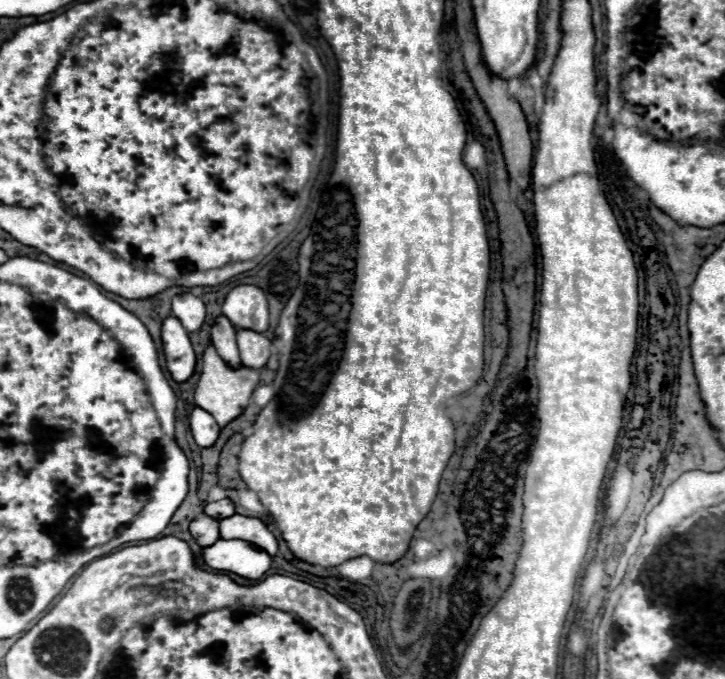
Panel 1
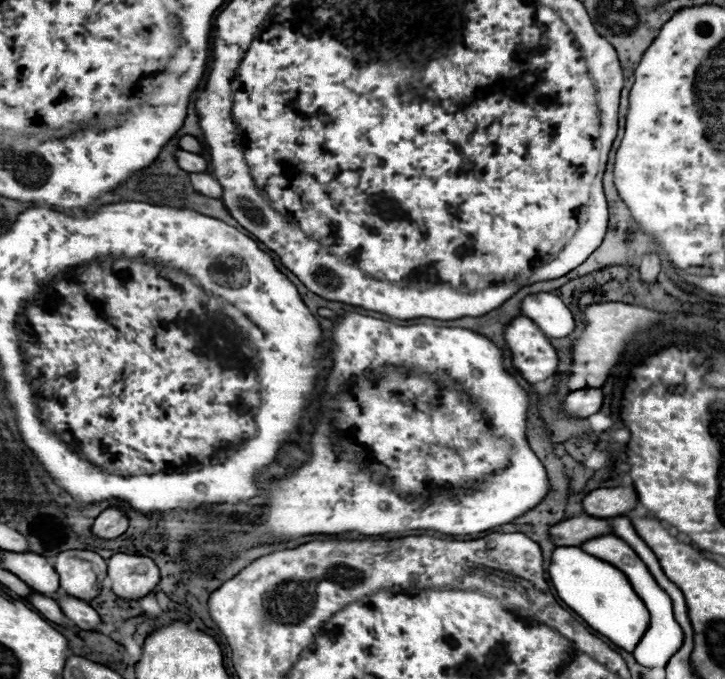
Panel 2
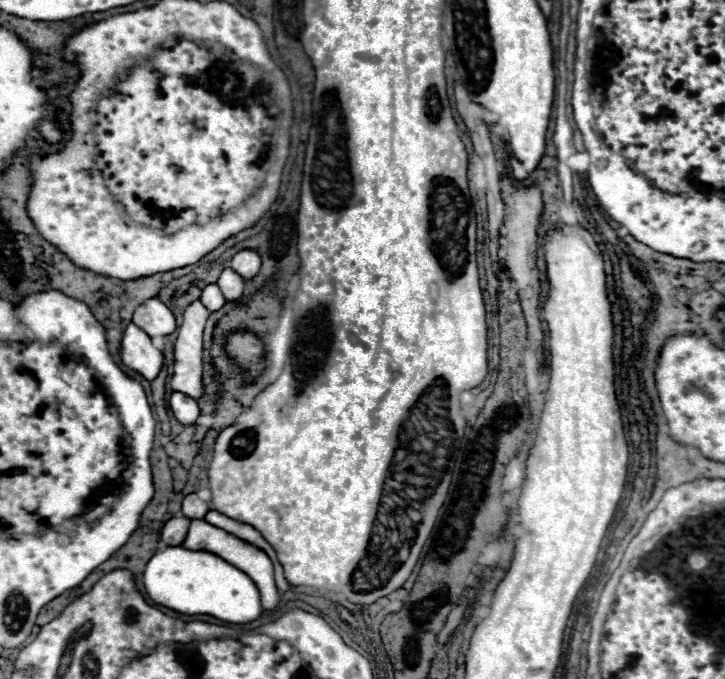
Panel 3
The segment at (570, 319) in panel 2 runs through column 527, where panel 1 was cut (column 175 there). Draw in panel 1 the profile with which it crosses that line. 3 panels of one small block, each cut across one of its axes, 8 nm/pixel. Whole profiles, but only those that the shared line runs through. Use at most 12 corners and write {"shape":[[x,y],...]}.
{"shape":[[192,294],[172,300],[172,316],[188,332],[206,320],[206,306]]}

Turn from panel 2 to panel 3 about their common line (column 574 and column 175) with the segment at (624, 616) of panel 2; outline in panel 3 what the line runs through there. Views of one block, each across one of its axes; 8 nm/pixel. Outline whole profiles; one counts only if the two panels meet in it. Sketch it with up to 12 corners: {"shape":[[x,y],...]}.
{"shape":[[168,546],[148,560],[148,600],[248,624],[260,594],[216,554]]}

